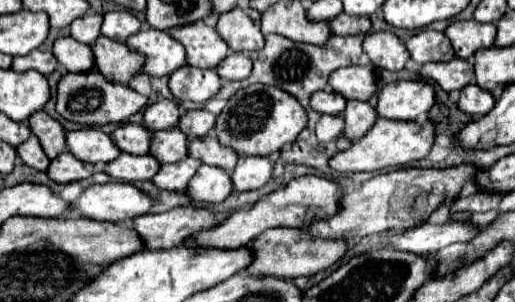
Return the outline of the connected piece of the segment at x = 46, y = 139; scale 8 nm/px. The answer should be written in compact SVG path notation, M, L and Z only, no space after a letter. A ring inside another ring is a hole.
M39 110L39 112L31 114L29 128L31 128L33 136L39 138L39 144L43 148L43 152L49 156L49 160L53 160L61 152L65 152L65 132L63 132L63 126L57 120L53 120L47 112Z

